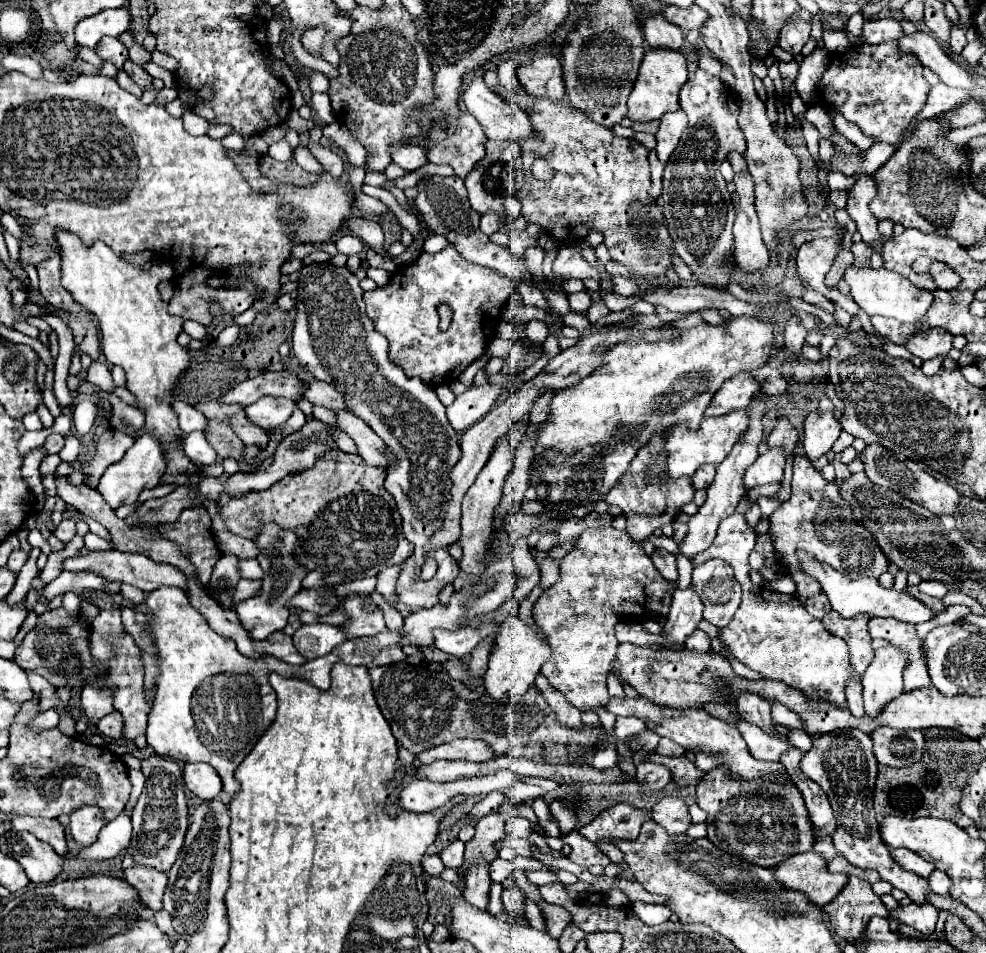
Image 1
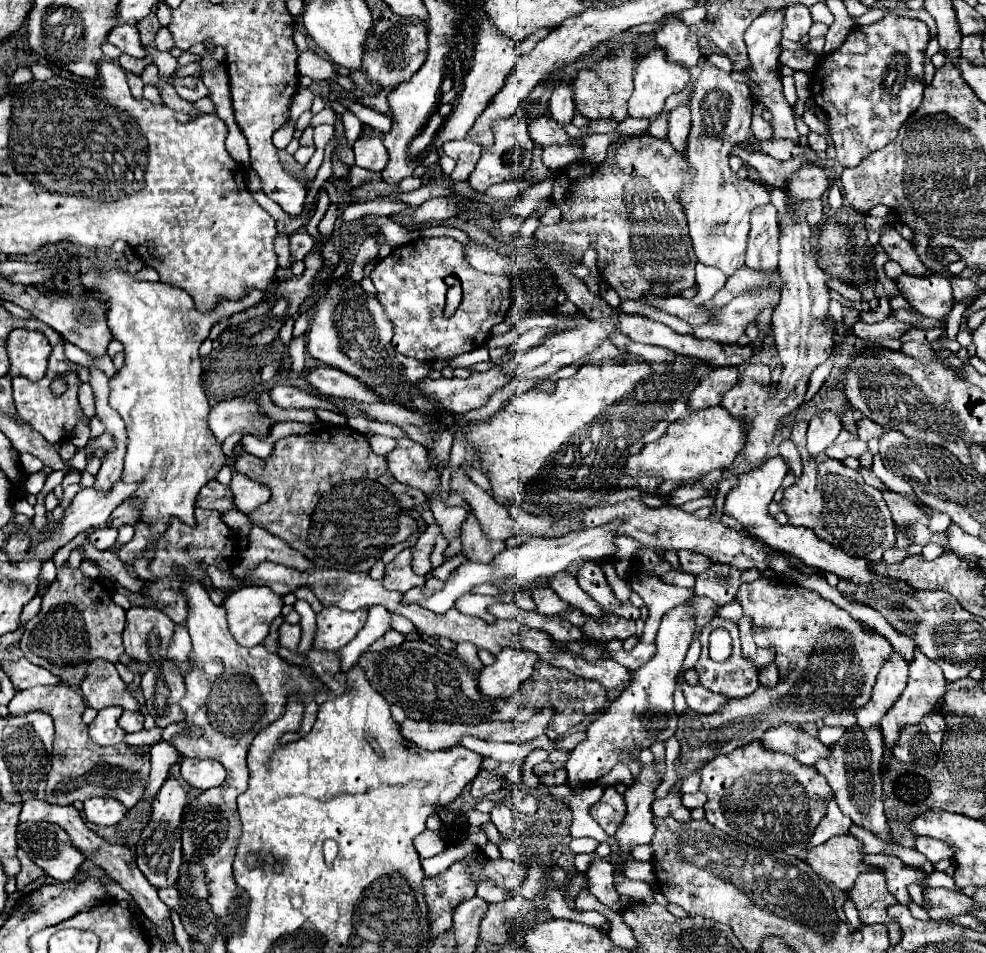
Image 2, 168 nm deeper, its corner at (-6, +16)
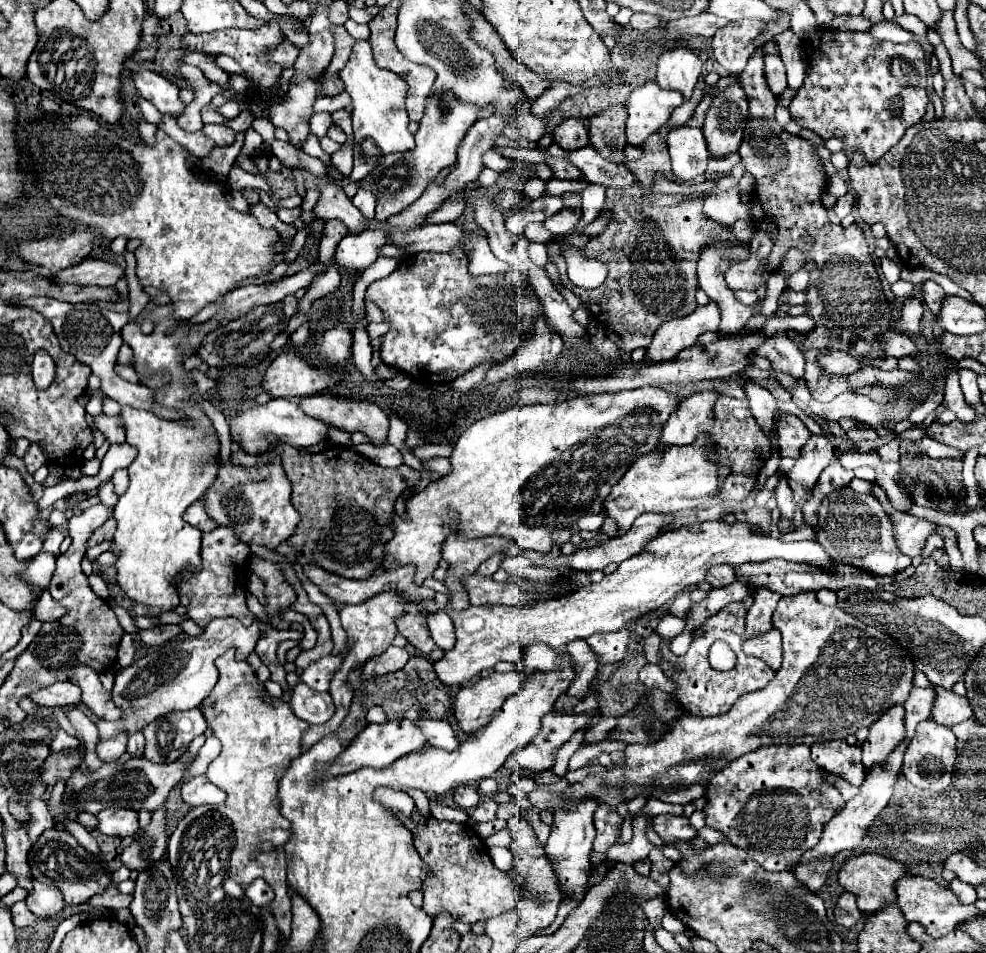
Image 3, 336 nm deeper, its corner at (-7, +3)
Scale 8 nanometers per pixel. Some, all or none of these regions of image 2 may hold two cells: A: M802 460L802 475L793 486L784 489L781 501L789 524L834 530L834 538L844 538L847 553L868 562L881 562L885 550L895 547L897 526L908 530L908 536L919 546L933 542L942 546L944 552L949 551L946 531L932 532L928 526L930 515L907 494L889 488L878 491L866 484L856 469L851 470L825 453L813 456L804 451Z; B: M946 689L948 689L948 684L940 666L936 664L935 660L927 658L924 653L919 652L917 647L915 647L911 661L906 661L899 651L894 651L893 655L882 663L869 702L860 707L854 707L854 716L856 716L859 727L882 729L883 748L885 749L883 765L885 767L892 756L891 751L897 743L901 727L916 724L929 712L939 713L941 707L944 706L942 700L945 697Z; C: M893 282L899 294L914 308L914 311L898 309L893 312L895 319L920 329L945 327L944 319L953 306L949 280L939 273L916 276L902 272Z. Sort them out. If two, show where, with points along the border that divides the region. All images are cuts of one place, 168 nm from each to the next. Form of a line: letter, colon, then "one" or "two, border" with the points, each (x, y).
A: two, border (881, 491), (882, 499), (889, 509), (892, 521), (896, 526)
B: two, border (909, 661), (906, 685), (889, 710), (881, 718), (879, 726)
C: two, border (914, 311), (926, 317), (943, 320)

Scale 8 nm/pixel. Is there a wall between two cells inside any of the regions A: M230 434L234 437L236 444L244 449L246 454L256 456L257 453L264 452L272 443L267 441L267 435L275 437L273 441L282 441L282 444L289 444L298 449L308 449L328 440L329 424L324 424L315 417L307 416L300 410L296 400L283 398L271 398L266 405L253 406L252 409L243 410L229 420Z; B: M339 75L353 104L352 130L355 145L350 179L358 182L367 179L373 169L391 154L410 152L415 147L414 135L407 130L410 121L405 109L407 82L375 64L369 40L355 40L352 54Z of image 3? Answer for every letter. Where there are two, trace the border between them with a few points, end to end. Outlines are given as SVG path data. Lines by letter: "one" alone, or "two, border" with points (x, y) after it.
A: one
B: one

